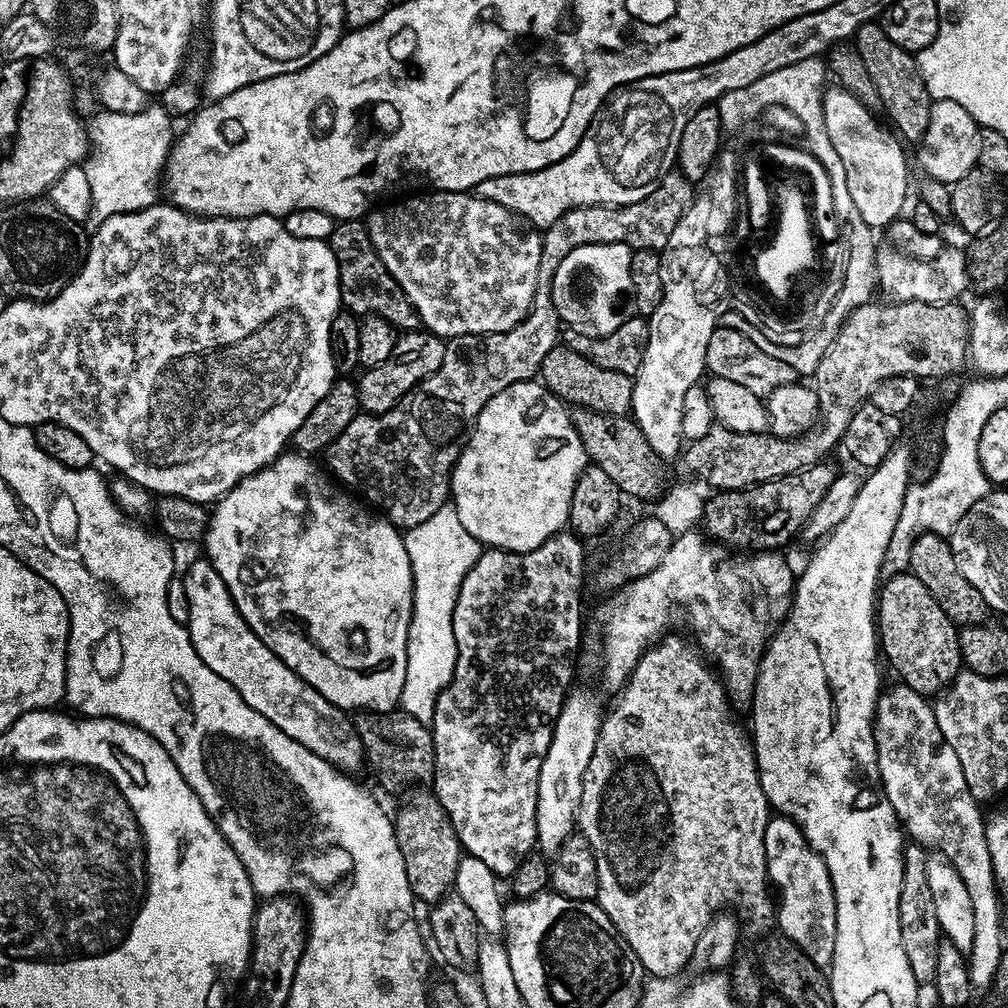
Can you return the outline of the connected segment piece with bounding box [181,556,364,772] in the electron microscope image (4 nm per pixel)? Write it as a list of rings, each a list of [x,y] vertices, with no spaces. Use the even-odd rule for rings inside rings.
[[[201,556],[182,574],[183,589],[190,607],[186,625],[195,652],[214,674],[230,682],[251,709],[262,714],[287,737],[294,738],[314,754],[344,772],[355,772],[364,764],[364,747],[351,717],[314,690],[292,670],[256,634],[242,618],[229,588],[211,560]]]

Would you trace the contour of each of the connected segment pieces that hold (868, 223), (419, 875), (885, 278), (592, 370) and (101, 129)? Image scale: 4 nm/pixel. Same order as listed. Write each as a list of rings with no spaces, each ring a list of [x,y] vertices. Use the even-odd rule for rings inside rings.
[[[832,86],[825,91],[826,134],[830,134],[830,142],[834,142],[834,150],[838,150],[842,166],[846,166],[846,186],[852,199],[852,211],[857,217],[860,215],[861,222],[868,230],[887,229],[888,225],[903,213],[900,211],[903,210],[904,203],[905,208],[909,203],[908,164],[904,161],[903,148],[905,145],[876,119],[877,113],[871,112],[845,88]]]
[[[412,790],[407,793],[407,796],[408,801],[405,802],[404,809],[398,814],[395,813],[394,816],[396,841],[402,850],[402,862],[406,866],[406,878],[413,897],[417,901],[425,900],[425,905],[431,906],[437,904],[442,897],[453,891],[456,875],[458,874],[458,862],[462,855],[460,839],[446,814],[446,810],[440,805],[440,800],[437,798],[435,791]]]
[[[945,247],[933,260],[915,260],[895,250],[887,251],[882,252],[880,250],[875,253],[875,274],[878,277],[879,287],[884,287],[892,295],[889,297],[895,298],[897,301],[917,300],[927,304],[951,304],[959,301],[964,288],[966,292],[966,289],[969,287],[968,257],[961,249],[959,252],[956,248]]]
[[[557,346],[550,350],[550,354],[542,358],[538,376],[544,387],[559,396],[565,405],[588,408],[591,412],[601,412],[607,416],[628,416],[632,411],[633,377],[618,374],[618,370],[606,370],[573,348]]]
[[[162,106],[144,107],[138,114],[118,114],[101,110],[87,125],[90,151],[86,171],[90,182],[89,229],[96,229],[114,214],[137,212],[157,203],[158,177],[172,151],[173,117]]]

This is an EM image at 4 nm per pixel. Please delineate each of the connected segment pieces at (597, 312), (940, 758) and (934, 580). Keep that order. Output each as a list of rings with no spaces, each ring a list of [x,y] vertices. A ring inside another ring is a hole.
[[[587,244],[570,250],[558,262],[550,298],[565,325],[603,334],[618,330],[622,322],[637,315],[634,282],[630,282],[632,253],[633,249],[626,244]]]
[[[896,682],[893,688],[885,687],[881,691],[876,703],[876,717],[872,720],[880,780],[884,784],[884,793],[890,806],[894,806],[901,829],[915,843],[923,844],[925,849],[935,850],[944,859],[950,861],[954,870],[958,870],[962,882],[966,882],[970,903],[974,906],[974,946],[970,953],[968,973],[972,979],[973,989],[988,990],[992,987],[992,979],[996,977],[1002,949],[1000,949],[1000,896],[996,893],[998,885],[994,866],[990,862],[990,846],[986,846],[984,833],[986,820],[983,815],[980,817],[981,805],[967,789],[962,765],[958,762],[958,754],[950,750],[950,746],[942,738],[942,730],[938,730],[933,705],[929,701],[927,704],[924,700],[927,699],[921,693],[903,682]]]
[[[923,532],[910,546],[910,562],[908,571],[926,586],[926,590],[942,606],[942,610],[948,615],[953,624],[967,626],[970,624],[983,624],[989,619],[990,609],[988,603],[962,578],[962,570],[958,570],[958,562],[954,562],[952,545],[943,535],[935,532]]]

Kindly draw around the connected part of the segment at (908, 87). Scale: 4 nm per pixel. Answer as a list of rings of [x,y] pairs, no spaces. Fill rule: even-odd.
[[[876,22],[863,24],[856,31],[854,47],[858,54],[862,54],[862,62],[878,90],[881,109],[885,113],[888,111],[888,116],[892,119],[891,127],[905,141],[919,142],[926,134],[926,126],[930,126],[933,99],[926,90],[926,82],[922,82],[922,74],[916,65],[915,55],[902,50],[902,46],[894,46],[894,42],[886,38],[884,27]]]

